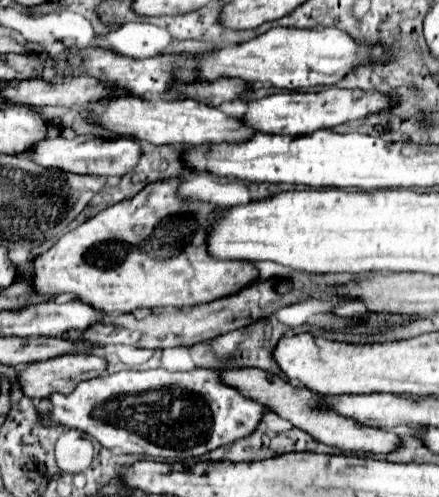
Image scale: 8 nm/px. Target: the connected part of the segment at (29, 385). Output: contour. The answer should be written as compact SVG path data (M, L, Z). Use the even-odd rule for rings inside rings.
M79 352L79 354L65 354L65 356L57 356L45 362L33 362L29 364L29 368L19 372L19 382L23 386L23 392L33 398L33 400L41 400L47 398L53 392L61 392L61 394L69 394L73 388L77 388L79 382L89 380L89 378L97 378L107 370L107 360L99 358L95 354L89 352Z

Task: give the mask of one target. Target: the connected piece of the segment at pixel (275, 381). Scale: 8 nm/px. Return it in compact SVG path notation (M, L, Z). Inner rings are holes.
M241 368L241 370L221 370L221 376L227 384L239 388L245 396L259 400L267 408L271 408L275 414L281 418L293 422L293 426L309 432L315 440L335 446L343 452L347 450L363 450L363 452L373 452L373 454L387 454L399 448L399 438L393 430L389 428L375 428L375 426L361 426L355 420L343 418L335 414L333 410L327 410L321 406L321 398L313 396L309 390L295 388L291 386L285 378L273 376L269 372L263 372L259 368Z

